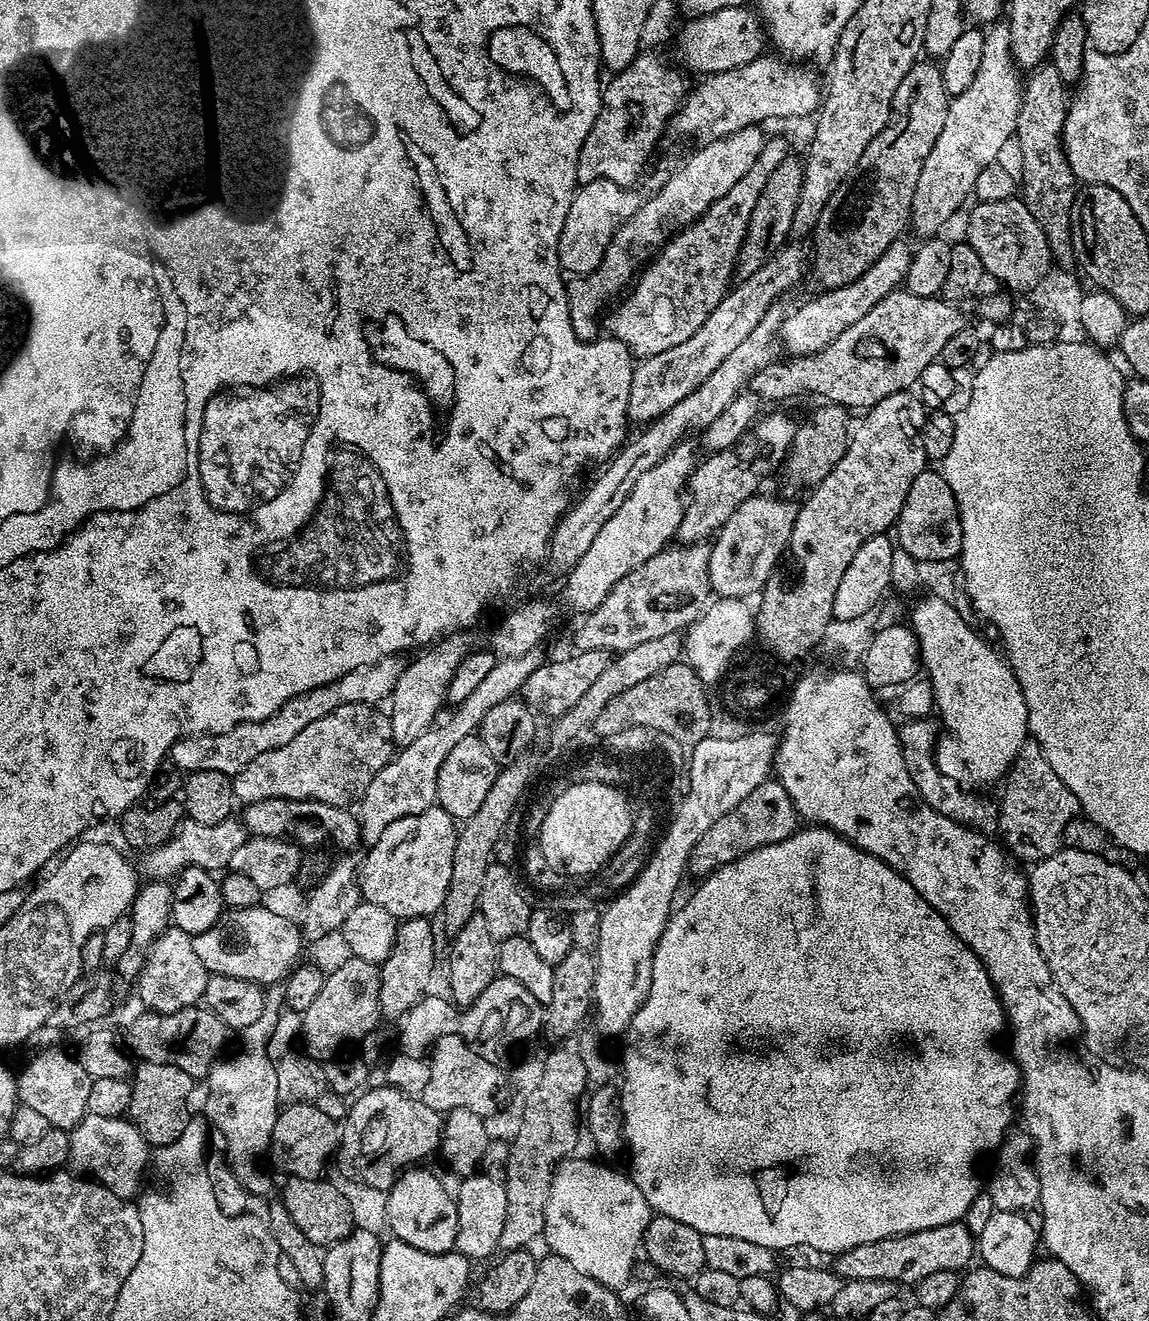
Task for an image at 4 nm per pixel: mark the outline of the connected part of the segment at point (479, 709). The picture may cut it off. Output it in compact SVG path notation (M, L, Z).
M539 651L524 652L521 656L506 656L497 659L494 670L486 674L482 682L472 691L461 704L451 709L452 717L445 724L437 723L427 728L414 742L403 745L393 755L392 761L378 774L374 774L374 782L366 786L363 796L358 801L358 819L360 822L360 839L365 845L371 846L382 838L382 830L390 826L390 822L398 822L398 818L406 818L414 814L422 814L422 810L436 804L436 791L438 790L438 770L446 760L446 754L454 750L457 742L462 738L473 735L479 729L482 718L490 706L498 706L498 702L513 699L519 693L520 687L538 670L542 662Z

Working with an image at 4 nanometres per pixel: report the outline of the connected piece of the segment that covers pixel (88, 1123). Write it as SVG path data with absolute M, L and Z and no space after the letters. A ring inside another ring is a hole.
M86 1114L71 1129L68 1137L71 1167L97 1184L105 1184L124 1200L132 1200L141 1191L140 1179L148 1164L148 1151L150 1145L135 1124L119 1116L102 1118L102 1114Z

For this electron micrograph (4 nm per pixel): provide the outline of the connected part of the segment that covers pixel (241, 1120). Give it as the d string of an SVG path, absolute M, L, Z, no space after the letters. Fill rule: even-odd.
M269 987L264 993L264 1005L258 1022L242 1030L244 1052L229 1060L217 1059L206 1077L208 1093L204 1096L204 1112L208 1115L207 1123L212 1123L220 1131L225 1146L229 1148L226 1159L233 1174L256 1198L266 1195L272 1188L272 1180L264 1173L260 1159L263 1156L265 1159L271 1146L271 1134L277 1113L282 1108L282 1097L278 1090L278 1074L268 1057L267 1047L270 1034L274 1034L274 1026L278 1026L278 1018L285 1008L283 987Z

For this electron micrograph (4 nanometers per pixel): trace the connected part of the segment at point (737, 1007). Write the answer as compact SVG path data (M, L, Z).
M804 827L782 842L762 846L734 862L723 864L707 878L701 879L697 883L700 885L697 886L696 893L681 908L679 905L668 917L668 925L662 930L662 938L658 938L658 946L654 950L650 988L640 1009L634 1014L632 1024L626 1033L628 1045L624 1048L624 1084L622 1083L620 1101L624 1111L626 1144L629 1149L632 1147L630 1175L638 1186L638 1190L642 1190L648 1207L653 1213L678 1218L678 1222L686 1222L686 1226L694 1226L694 1230L698 1230L705 1238L710 1234L726 1234L730 1238L746 1238L746 1242L754 1242L758 1246L766 1246L773 1250L813 1248L816 1252L839 1254L854 1246L862 1246L866 1242L878 1242L882 1238L900 1236L903 1232L928 1230L934 1226L963 1221L966 1210L970 1202L974 1202L978 1191L976 1172L972 1169L972 1163L976 1160L976 1152L982 1151L983 1148L994 1147L995 1149L996 1139L1000 1135L1003 1137L1009 1131L1008 1111L1012 1108L1012 1095L1015 1092L1017 1095L1021 1087L1022 1077L1015 1059L1007 1055L1004 1057L992 1041L996 1036L996 1031L1000 1027L1002 1029L1005 1027L1006 1017L992 979L986 974L974 950L970 950L966 942L962 942L962 938L958 938L958 934L950 930L942 914L938 914L938 910L934 910L930 902L926 902L926 898L922 898L918 890L914 890L910 882L906 882L906 878L902 878L898 872L886 866L886 862L857 848L856 845L851 844L830 828Z

